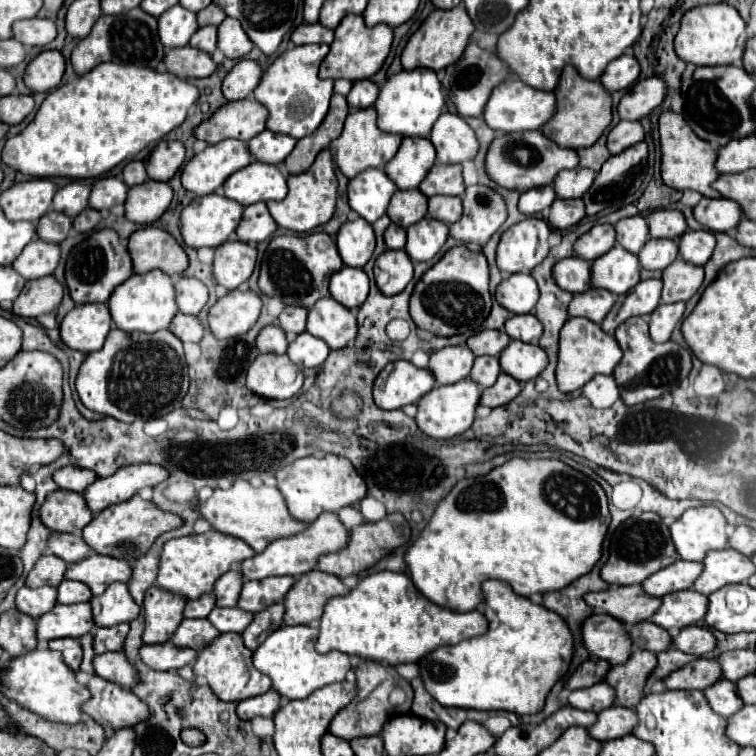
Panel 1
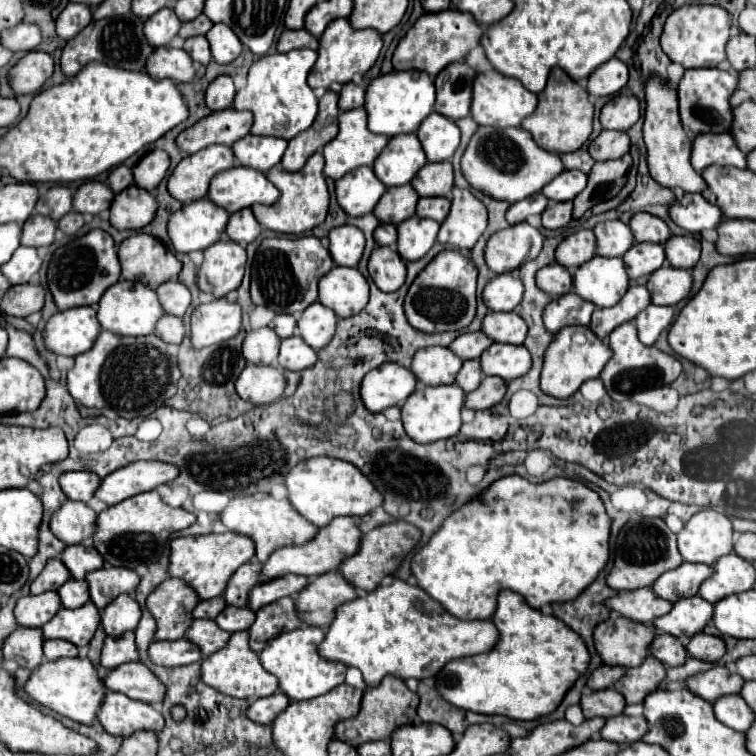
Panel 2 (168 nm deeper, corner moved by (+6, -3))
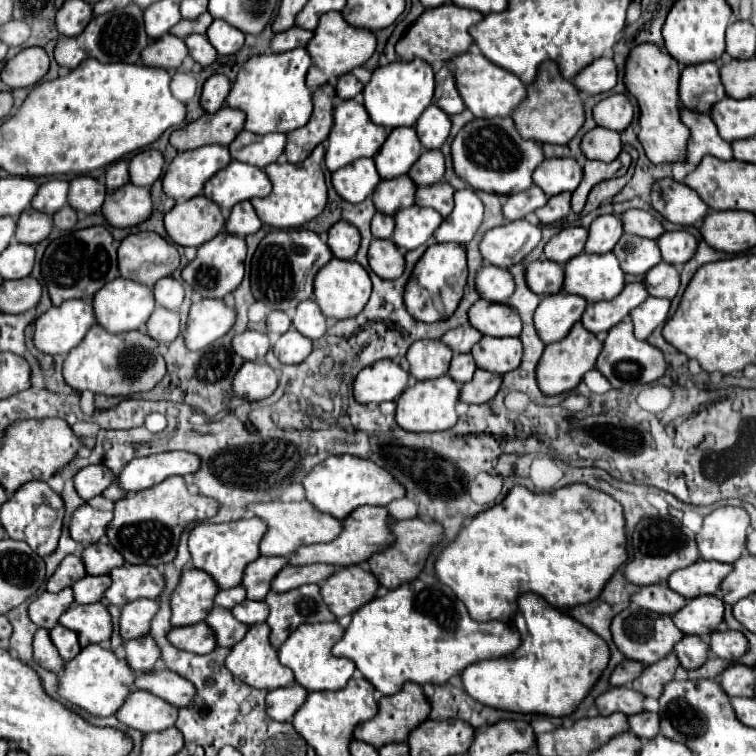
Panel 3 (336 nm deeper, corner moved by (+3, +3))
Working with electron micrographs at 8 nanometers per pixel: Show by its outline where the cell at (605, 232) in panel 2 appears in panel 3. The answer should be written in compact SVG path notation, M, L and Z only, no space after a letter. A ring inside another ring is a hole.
M601 215L589 227L589 239L585 251L589 253L609 253L625 233L619 215Z

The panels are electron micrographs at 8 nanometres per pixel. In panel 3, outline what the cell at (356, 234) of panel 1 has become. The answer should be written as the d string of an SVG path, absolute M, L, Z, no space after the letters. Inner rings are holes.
M337 221L331 229L329 229L329 239L327 245L333 251L335 257L341 259L353 259L357 249L361 243L361 235L357 231L357 227L353 227L347 221Z

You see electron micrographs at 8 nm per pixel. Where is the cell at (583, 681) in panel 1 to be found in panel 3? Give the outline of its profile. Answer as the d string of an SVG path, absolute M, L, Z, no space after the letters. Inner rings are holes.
M625 659L623 663L619 663L615 667L615 671L609 677L609 683L613 687L617 687L617 685L629 685L633 679L637 679L641 675L641 671L643 671L643 665L641 663L631 661L631 659Z

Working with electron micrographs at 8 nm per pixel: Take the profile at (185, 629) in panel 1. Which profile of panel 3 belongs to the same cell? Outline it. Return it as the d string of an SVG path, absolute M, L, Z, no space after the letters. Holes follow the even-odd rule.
M213 607L209 611L205 623L213 629L219 647L233 647L237 641L241 641L245 637L245 633L249 629L247 625L233 619L231 611L223 609L223 607Z

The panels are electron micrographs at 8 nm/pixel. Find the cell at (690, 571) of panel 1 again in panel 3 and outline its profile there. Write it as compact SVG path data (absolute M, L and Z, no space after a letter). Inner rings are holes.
M697 559L697 563L669 575L667 585L685 599L693 599L705 593L713 595L719 591L719 583L725 579L725 575L731 569L733 567L729 563L713 563L713 561Z

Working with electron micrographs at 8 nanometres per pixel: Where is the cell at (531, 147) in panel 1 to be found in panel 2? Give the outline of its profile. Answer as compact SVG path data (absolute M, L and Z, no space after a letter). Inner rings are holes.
M478 127L462 155L462 175L476 189L500 201L522 201L538 193L552 177L562 173L562 161L556 153L540 149L524 129Z

